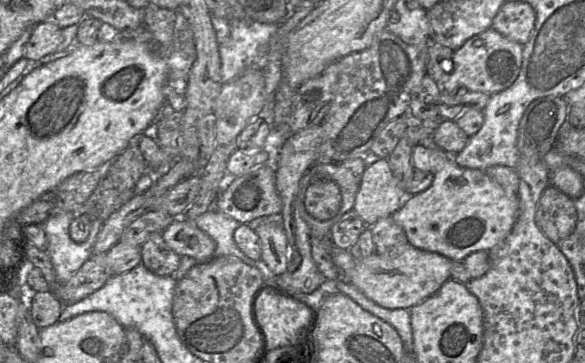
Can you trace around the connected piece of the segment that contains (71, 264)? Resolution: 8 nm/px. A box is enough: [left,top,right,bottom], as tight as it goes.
[41,212,104,284]

